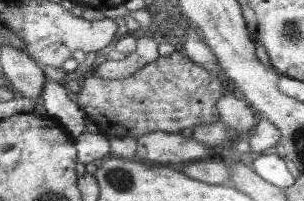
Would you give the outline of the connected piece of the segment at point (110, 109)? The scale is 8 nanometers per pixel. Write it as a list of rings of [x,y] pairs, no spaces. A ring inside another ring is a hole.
[[[182,45],[168,56],[160,56],[156,61],[148,63],[140,68],[134,75],[122,79],[106,79],[95,75],[93,72],[86,75],[84,86],[75,95],[75,100],[82,111],[85,111],[90,119],[100,128],[101,135],[113,135],[114,137],[136,137],[155,131],[167,131],[180,134],[192,126],[202,123],[220,122],[218,102],[226,92],[220,78],[212,75],[206,68],[192,63]]]

